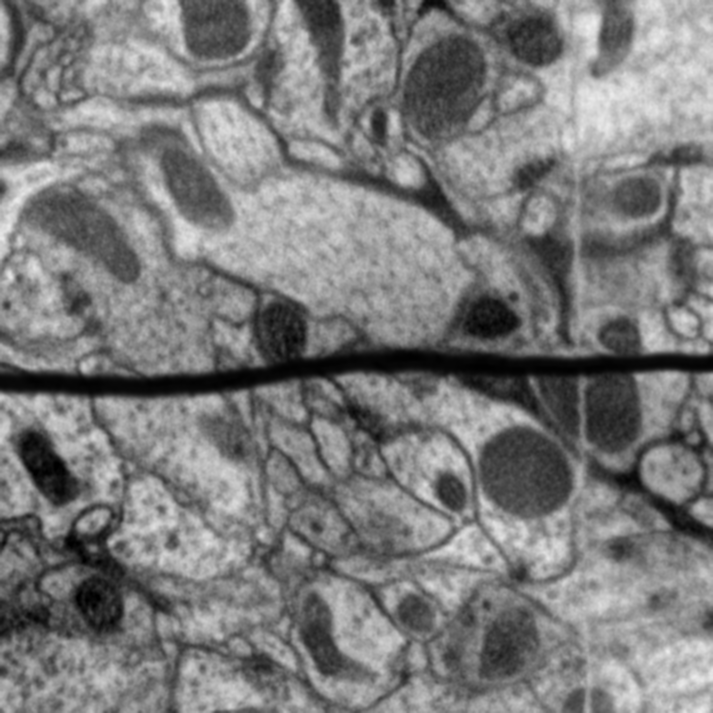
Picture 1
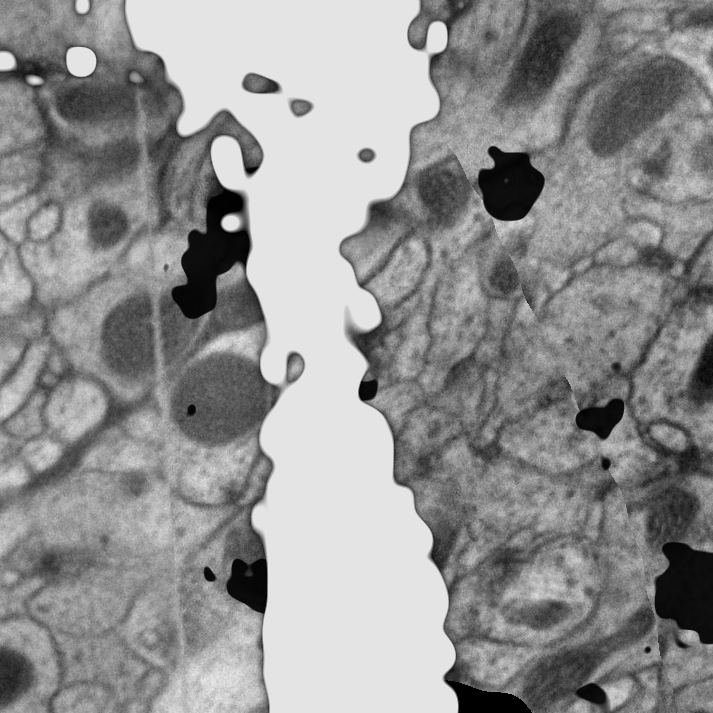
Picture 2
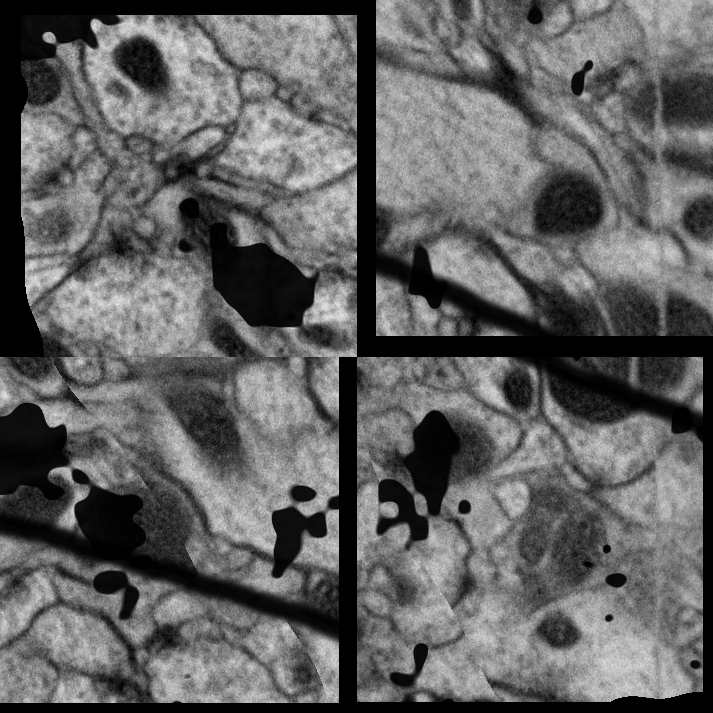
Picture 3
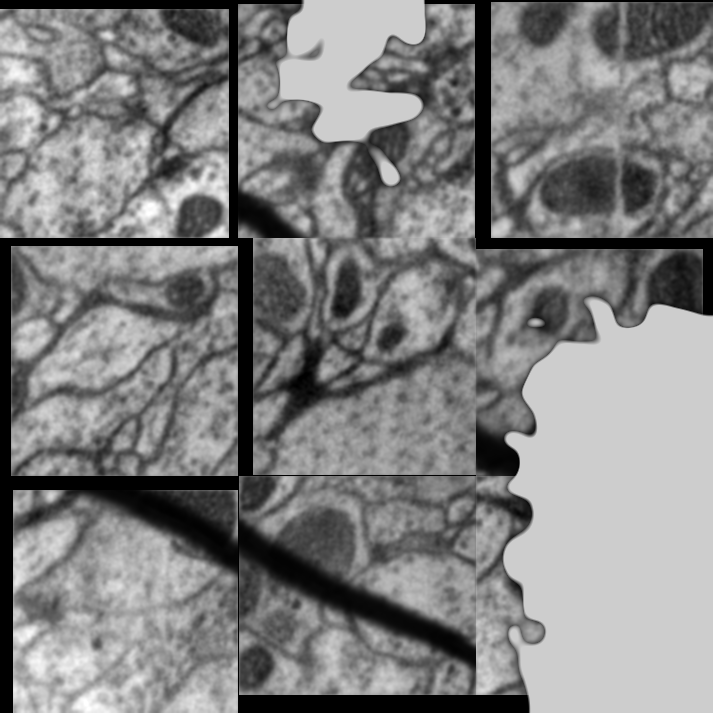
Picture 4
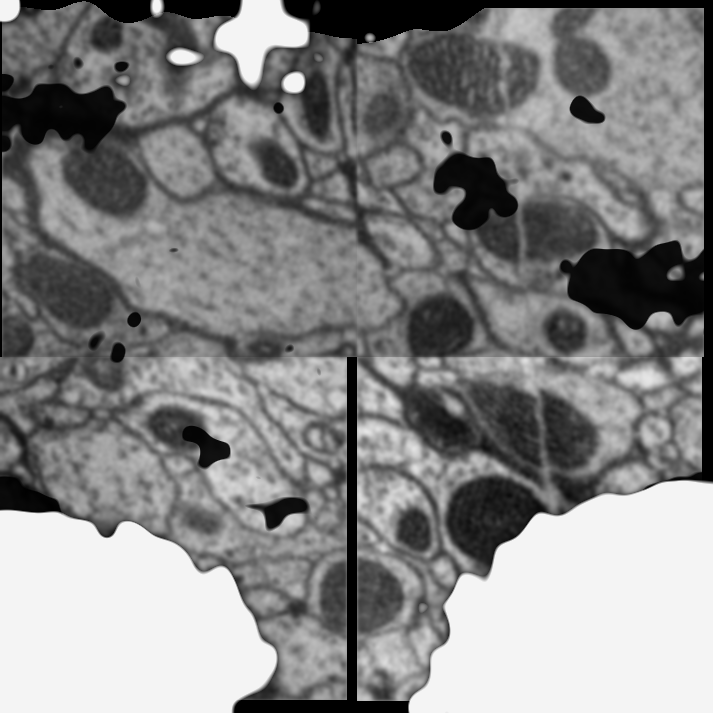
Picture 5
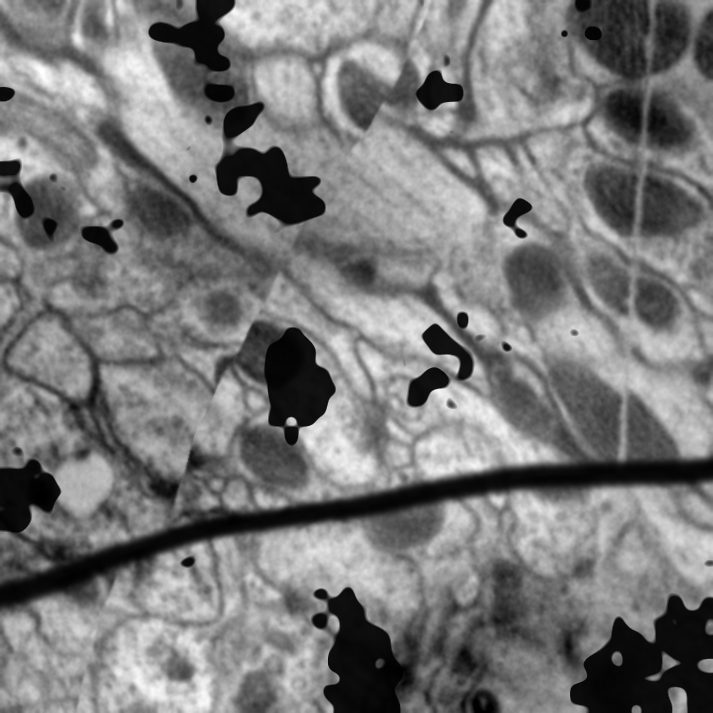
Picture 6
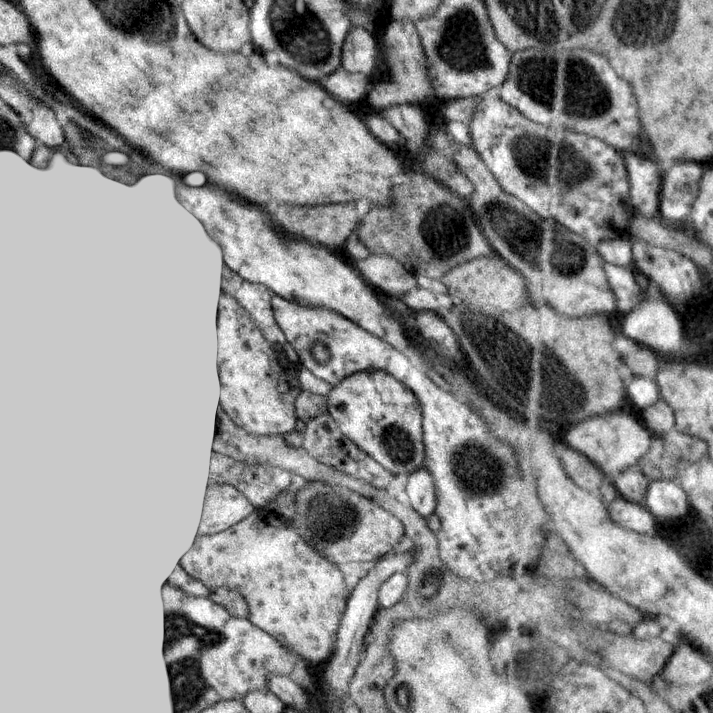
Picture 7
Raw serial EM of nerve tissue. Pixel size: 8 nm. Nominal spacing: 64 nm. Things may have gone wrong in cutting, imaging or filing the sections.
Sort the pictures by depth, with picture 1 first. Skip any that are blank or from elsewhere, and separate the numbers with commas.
1, 2, 3, 4, 5, 6, 7

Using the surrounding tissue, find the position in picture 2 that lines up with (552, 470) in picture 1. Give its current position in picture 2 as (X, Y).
(193, 397)

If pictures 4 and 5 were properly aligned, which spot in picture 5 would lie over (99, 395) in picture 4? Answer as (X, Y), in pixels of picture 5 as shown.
(338, 430)

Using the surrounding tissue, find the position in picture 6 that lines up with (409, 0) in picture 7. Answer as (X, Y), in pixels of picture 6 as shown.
(493, 33)

